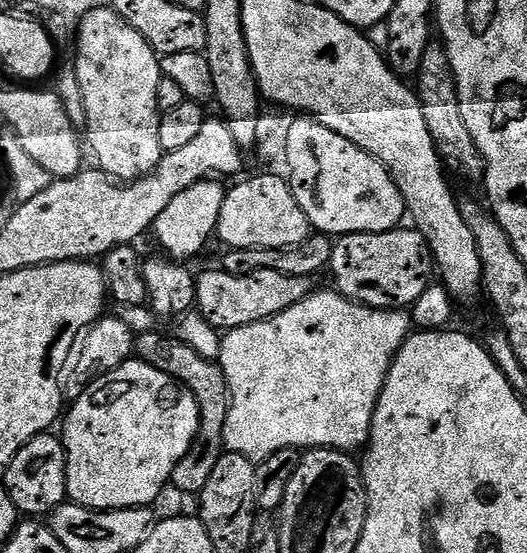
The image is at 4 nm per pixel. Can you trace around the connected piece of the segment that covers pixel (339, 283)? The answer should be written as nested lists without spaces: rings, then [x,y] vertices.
[[[397,227],[385,233],[346,233],[335,238],[332,246],[330,270],[336,280],[335,292],[359,305],[369,305],[372,309],[407,310],[434,281],[434,262],[428,240],[415,227]]]

